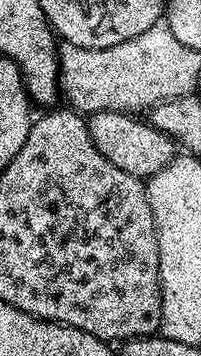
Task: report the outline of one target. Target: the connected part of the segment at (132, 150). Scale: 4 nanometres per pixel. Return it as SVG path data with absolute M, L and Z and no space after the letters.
M106 109L100 113L92 113L86 118L87 130L101 155L113 163L113 167L121 167L121 171L129 171L129 175L146 179L157 175L161 167L165 167L177 156L176 142L157 131L146 120L130 113L118 113Z

